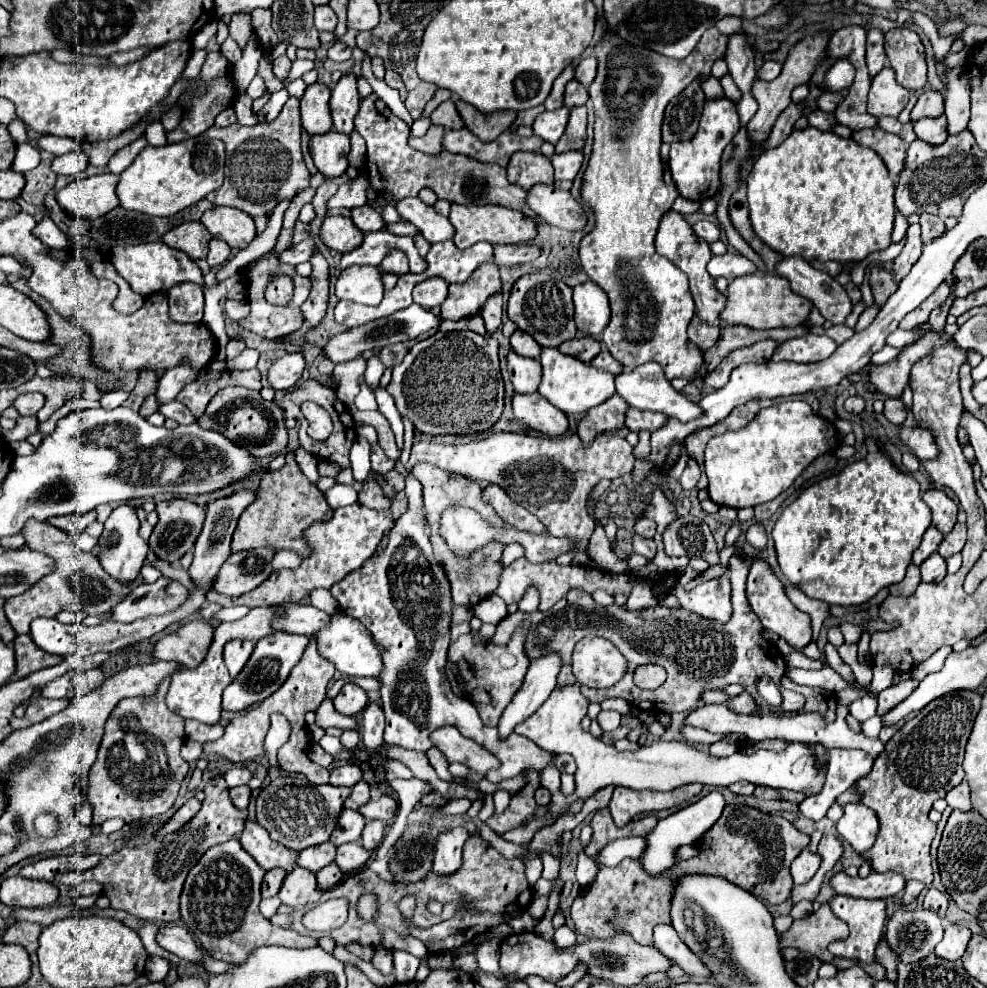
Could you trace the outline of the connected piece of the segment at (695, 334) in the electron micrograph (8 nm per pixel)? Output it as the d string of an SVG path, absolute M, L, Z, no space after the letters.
M693 316L691 324L689 324L689 330L687 330L687 336L701 352L707 352L715 344L715 340L719 336L719 328L707 326L697 316Z

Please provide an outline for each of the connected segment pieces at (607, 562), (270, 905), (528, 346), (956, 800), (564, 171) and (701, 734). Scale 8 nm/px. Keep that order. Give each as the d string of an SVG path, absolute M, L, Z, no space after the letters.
M597 524L593 538L589 540L589 556L593 558L595 566L609 570L609 572L627 572L627 564L611 550L611 544L605 536L605 530L601 524Z
M275 896L275 898L267 898L267 900L261 900L261 914L263 914L265 918L271 918L271 916L277 912L279 904L281 904L281 900L279 900L277 896Z
M517 330L511 336L511 348L513 348L513 352L517 352L519 356L525 356L525 358L539 358L539 352L541 352L541 346L535 344L535 340L521 330Z
M961 782L961 784L955 786L951 792L947 792L945 800L947 800L947 804L949 804L951 808L957 808L957 810L963 810L963 812L971 810L971 802L969 802L969 786L967 786L965 782Z
M581 152L553 154L551 164L555 168L555 180L573 180L581 168L581 162L583 162Z
M683 726L681 734L683 734L683 742L687 742L687 744L712 744L721 741L726 735L699 730L699 728L693 728L693 726Z

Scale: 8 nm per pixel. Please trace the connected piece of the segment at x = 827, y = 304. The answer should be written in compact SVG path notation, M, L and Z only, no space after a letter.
M801 256L783 258L775 274L787 278L795 294L811 300L829 324L843 324L853 310L853 302L843 286L825 272L815 270Z

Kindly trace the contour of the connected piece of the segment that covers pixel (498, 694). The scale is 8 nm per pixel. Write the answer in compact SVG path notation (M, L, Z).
M523 622L517 632L513 634L511 642L507 646L495 646L491 642L487 644L475 644L471 640L471 636L461 636L457 642L453 642L449 646L449 660L459 664L459 670L467 682L465 686L465 696L475 702L481 720L487 726L497 726L499 716L503 712L503 708L509 704L509 700L513 698L513 694L519 690L523 676L527 672L527 656L523 652L523 642L525 642L525 628L527 622Z

